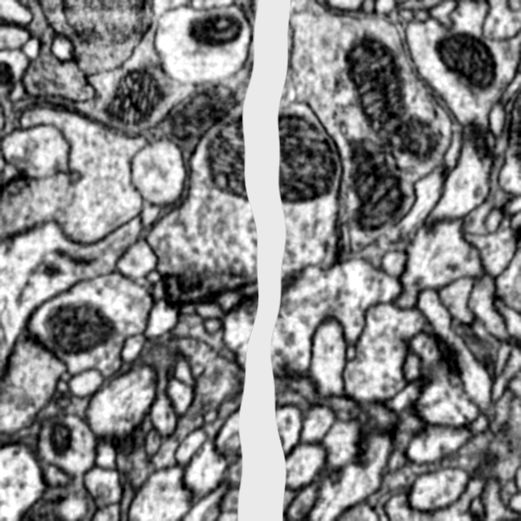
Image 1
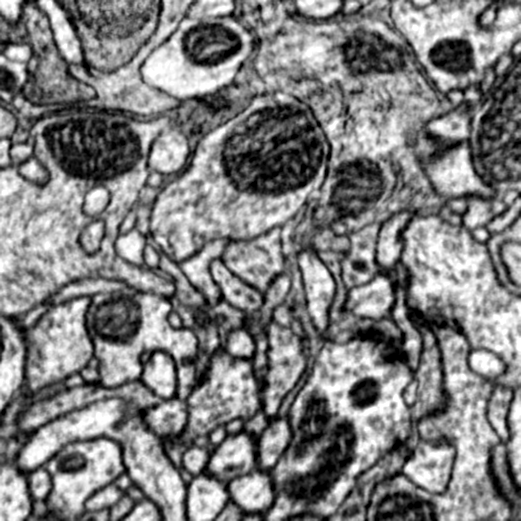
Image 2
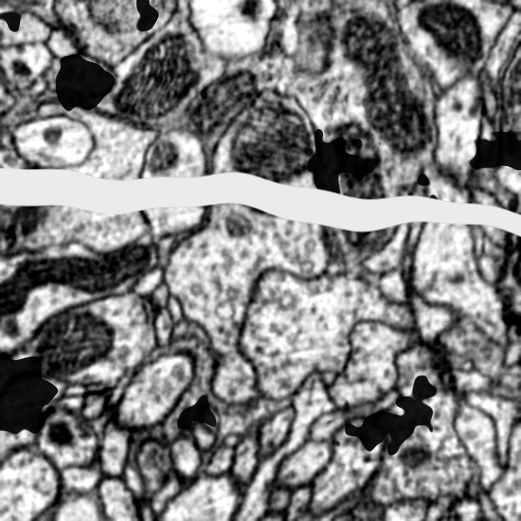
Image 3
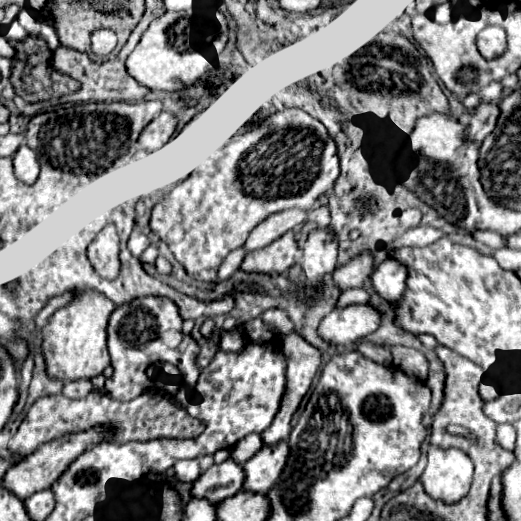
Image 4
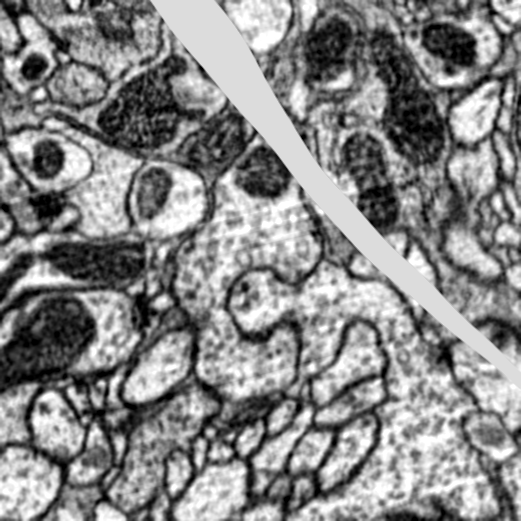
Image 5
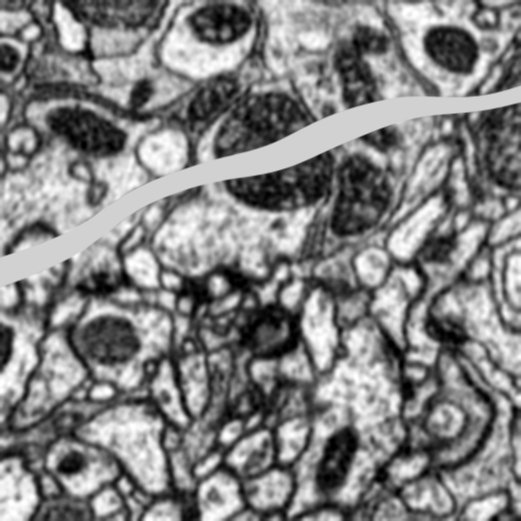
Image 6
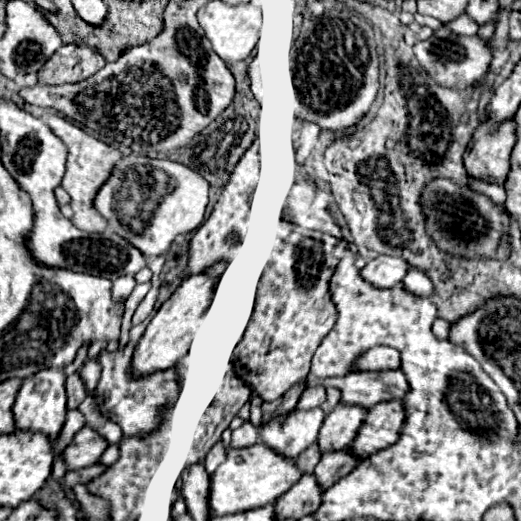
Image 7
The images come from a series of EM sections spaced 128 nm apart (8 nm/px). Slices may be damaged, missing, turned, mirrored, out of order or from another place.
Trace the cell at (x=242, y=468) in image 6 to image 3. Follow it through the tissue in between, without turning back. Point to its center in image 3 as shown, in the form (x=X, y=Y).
(x=273, y=434)

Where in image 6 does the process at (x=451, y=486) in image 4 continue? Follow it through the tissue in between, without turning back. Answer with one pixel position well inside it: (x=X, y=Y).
(x=429, y=495)

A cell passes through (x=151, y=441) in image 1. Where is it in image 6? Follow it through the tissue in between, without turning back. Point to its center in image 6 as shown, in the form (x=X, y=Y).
(x=172, y=436)

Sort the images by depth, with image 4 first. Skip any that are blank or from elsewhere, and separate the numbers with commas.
4, 2, 6, 1, 3, 5, 7

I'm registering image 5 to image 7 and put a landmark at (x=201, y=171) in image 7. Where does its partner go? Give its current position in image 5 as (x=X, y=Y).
(x=200, y=178)

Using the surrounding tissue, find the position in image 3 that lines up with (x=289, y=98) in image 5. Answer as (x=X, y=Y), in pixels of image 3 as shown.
(x=277, y=93)

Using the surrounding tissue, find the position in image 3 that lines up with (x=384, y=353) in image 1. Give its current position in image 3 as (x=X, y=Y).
(x=373, y=370)

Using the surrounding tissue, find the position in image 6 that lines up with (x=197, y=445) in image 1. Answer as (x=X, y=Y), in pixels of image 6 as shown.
(x=222, y=458)

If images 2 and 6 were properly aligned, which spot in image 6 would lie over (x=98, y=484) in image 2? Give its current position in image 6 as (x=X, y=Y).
(x=101, y=492)

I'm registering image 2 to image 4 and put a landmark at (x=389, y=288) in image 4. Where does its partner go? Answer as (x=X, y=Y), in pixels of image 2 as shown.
(x=380, y=273)

